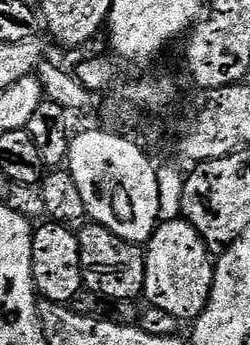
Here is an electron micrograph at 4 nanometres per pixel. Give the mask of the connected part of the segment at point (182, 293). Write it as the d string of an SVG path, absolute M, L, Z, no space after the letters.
M185 220L179 222L160 221L151 234L151 239L145 243L145 284L142 297L148 298L150 305L161 312L169 312L169 316L179 319L180 323L187 324L198 318L209 300L209 292L213 284L215 268L212 251L203 243L203 238Z

